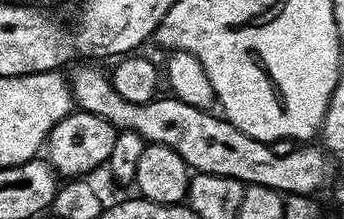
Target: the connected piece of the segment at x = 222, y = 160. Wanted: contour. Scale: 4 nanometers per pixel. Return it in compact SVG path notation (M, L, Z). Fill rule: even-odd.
M97 68L74 70L71 95L80 111L99 114L99 118L107 118L107 122L120 131L135 132L150 144L162 144L175 150L194 173L235 178L246 186L258 184L289 196L309 196L325 180L327 156L320 147L293 146L287 154L279 154L266 141L243 134L243 130L236 128L224 115L212 116L212 111L188 105L172 94L154 98L148 104L127 102L127 98L115 94L112 79Z

